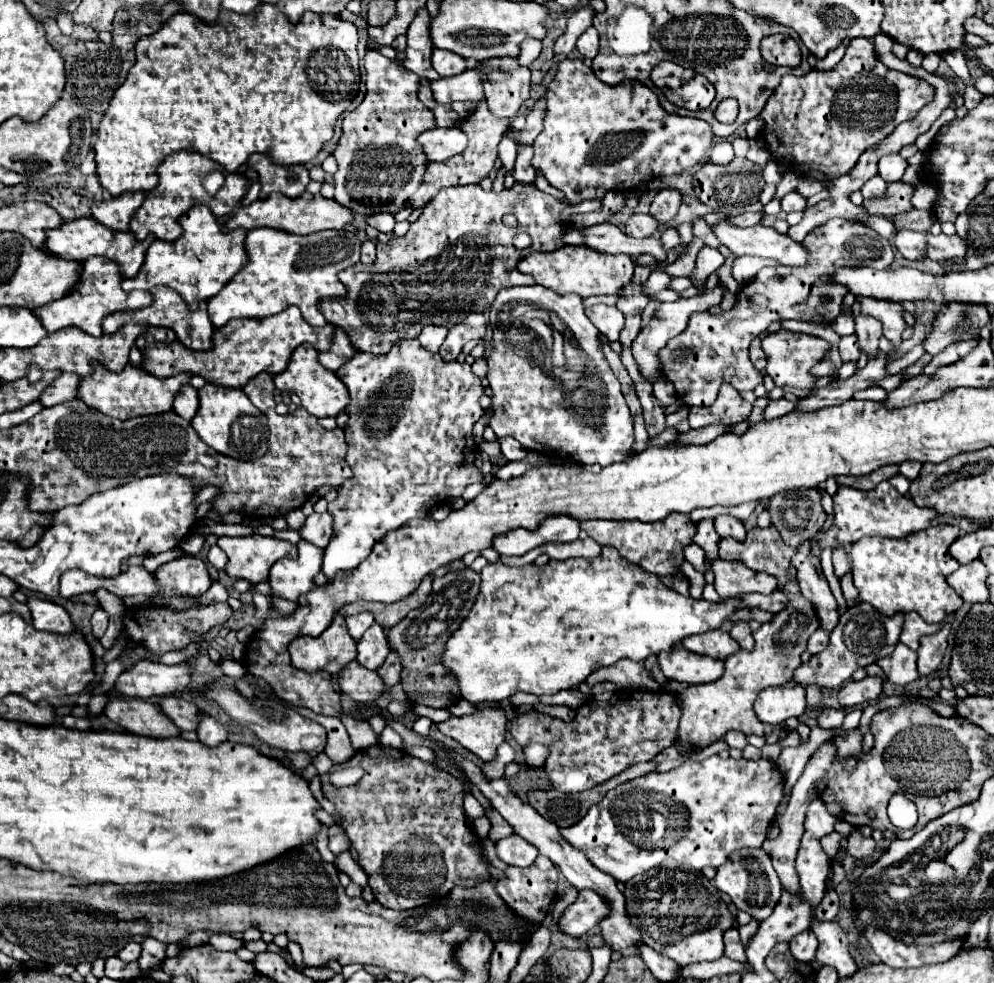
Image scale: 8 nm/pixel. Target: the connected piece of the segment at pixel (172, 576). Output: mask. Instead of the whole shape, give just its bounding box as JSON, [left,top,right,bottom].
[155,555,211,595]

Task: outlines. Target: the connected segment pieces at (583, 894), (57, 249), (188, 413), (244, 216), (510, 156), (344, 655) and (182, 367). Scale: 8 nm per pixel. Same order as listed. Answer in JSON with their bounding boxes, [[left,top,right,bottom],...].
[[559,889,609,937],[45,217,155,277],[173,385,199,421],[225,193,353,235],[498,137,517,171],[289,615,357,675],[141,305,335,389]]

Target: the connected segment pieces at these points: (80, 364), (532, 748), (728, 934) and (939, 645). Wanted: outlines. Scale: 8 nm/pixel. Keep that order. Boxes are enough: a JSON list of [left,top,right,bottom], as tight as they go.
[[29,327,101,377],[523,745,547,765],[725,927,745,961],[917,625,949,677]]

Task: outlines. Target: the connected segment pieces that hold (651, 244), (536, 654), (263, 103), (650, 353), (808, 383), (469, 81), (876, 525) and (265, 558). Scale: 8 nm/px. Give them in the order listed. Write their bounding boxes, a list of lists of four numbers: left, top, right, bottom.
[[585,223,667,261],[443,547,741,703],[93,3,359,197],[631,287,723,383],[761,331,829,389],[431,65,485,103],[811,481,977,549],[217,535,297,583]]

